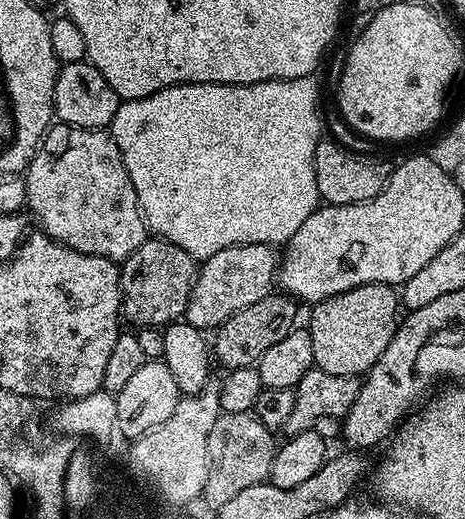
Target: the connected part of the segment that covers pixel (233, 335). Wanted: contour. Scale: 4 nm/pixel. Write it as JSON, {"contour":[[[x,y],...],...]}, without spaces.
{"contour":[[[270,294],[255,302],[255,306],[247,306],[239,310],[231,318],[227,318],[221,323],[221,327],[216,329],[211,340],[211,352],[222,364],[222,369],[230,368],[251,368],[256,365],[262,354],[275,346],[282,338],[287,338],[287,334],[298,327],[297,320],[298,301],[288,294]]]}

